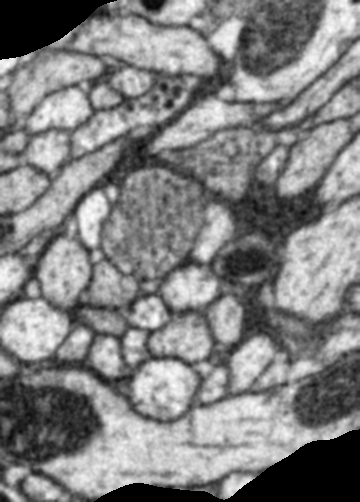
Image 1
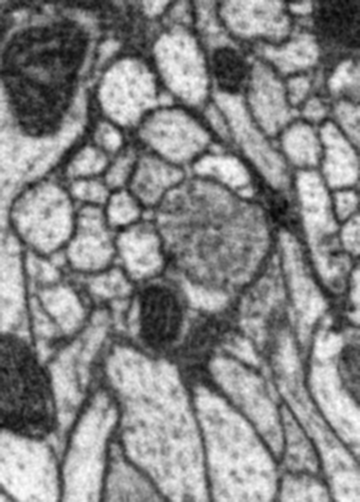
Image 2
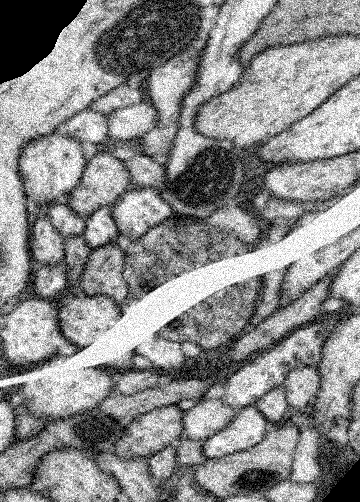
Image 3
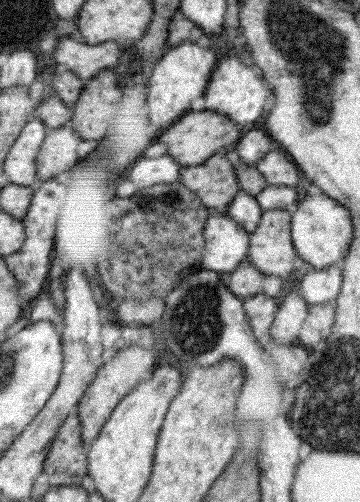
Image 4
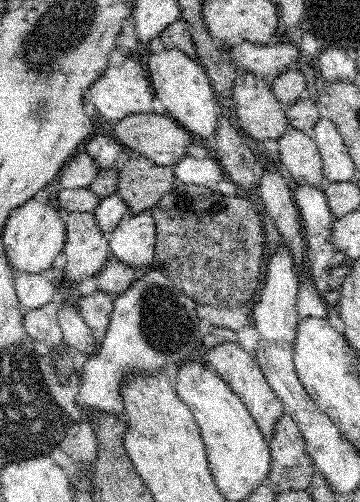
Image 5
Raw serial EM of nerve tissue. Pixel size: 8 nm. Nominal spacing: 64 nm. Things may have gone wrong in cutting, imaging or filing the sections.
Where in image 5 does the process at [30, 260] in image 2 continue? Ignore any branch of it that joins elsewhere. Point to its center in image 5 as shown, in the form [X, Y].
[35, 291]

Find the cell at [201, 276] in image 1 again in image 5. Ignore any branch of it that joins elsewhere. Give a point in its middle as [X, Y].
[134, 242]

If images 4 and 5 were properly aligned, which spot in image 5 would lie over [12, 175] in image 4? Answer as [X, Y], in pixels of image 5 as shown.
[347, 175]

